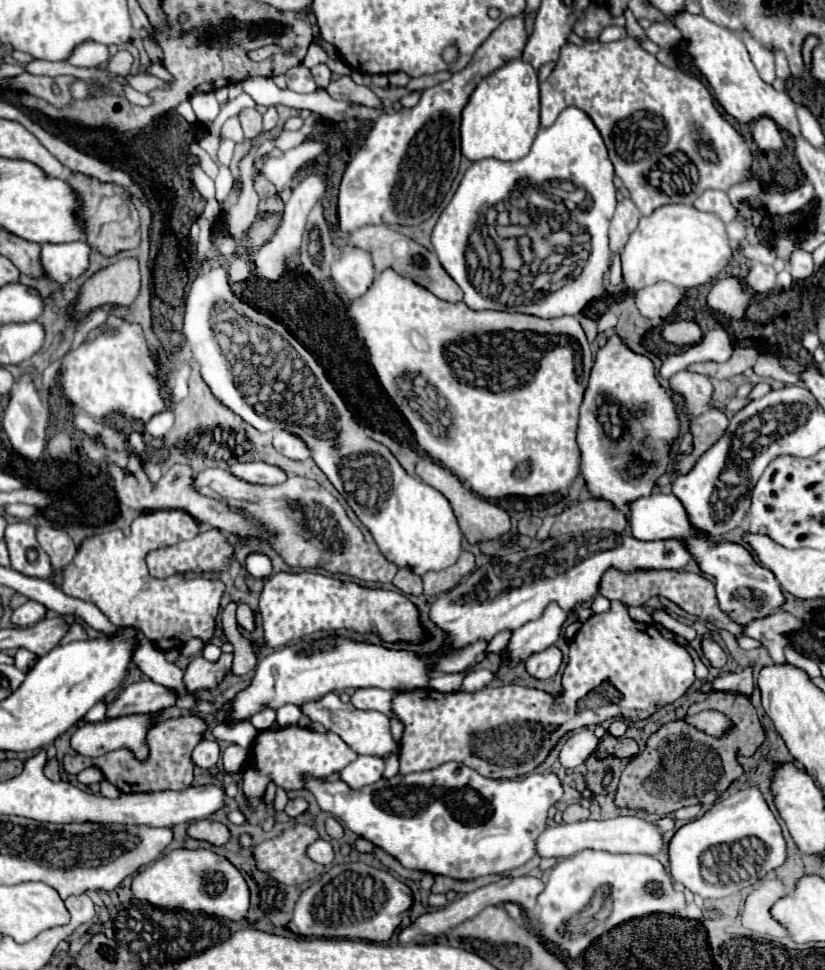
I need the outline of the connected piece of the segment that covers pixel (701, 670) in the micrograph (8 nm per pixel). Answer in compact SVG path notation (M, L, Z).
M684 646L688 652L690 652L690 655L694 661L695 664L695 676L696 679L699 681L704 681L707 679L708 676L708 668L707 666L700 660L700 657L698 655L698 652L692 648L692 646Z

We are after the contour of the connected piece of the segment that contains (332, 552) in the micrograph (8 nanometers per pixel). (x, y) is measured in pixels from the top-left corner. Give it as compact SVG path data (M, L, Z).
M212 468L196 474L194 488L208 498L224 500L226 504L238 506L256 516L262 528L274 532L274 536L266 538L266 542L272 544L286 564L294 568L322 566L334 574L348 574L358 580L380 584L390 584L398 572L398 568L380 554L374 542L368 544L364 540L360 528L350 522L342 504L314 480L296 476L278 486L260 486L238 480L228 470Z

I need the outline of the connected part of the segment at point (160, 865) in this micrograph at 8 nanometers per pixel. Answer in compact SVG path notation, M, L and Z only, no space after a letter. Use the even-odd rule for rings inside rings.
M172 850L142 868L132 880L132 894L160 908L202 910L228 920L242 920L250 908L250 890L244 876L224 858L210 850Z

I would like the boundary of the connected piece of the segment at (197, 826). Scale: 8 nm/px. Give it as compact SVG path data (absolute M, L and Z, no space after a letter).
M196 820L188 826L186 830L188 838L194 838L194 840L206 840L214 846L222 846L228 842L230 838L230 832L224 824L220 822L214 822L214 820Z

